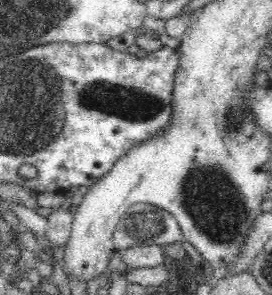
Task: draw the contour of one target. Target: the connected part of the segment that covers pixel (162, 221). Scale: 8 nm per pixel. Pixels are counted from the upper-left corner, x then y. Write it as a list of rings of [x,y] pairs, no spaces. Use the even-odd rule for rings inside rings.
[[[151,204],[130,206],[117,222],[113,236],[114,249],[184,242],[177,219],[166,210]]]

